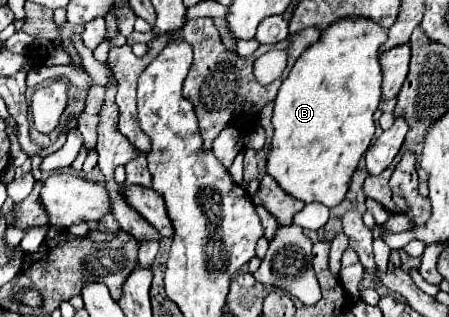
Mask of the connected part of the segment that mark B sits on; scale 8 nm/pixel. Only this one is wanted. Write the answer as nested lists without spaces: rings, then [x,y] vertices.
[[[344,17],[332,23],[322,37],[306,47],[296,59],[290,75],[282,81],[274,99],[274,139],[268,159],[268,173],[280,183],[286,193],[304,203],[322,203],[326,207],[338,205],[346,191],[360,157],[366,153],[374,137],[374,111],[382,101],[382,71],[378,61],[378,47],[386,41],[388,29],[368,17]]]

